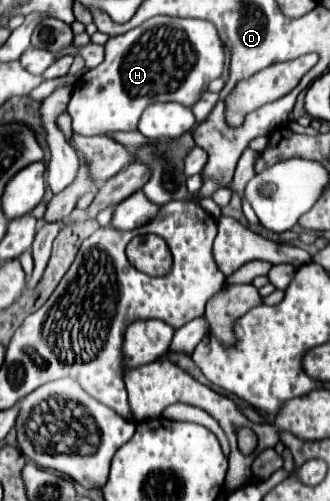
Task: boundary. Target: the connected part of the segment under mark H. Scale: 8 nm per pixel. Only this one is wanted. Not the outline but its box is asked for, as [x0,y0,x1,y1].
[67,16,223,136]

